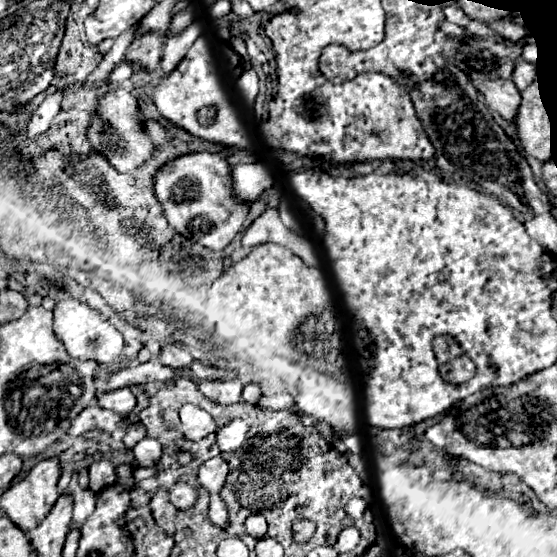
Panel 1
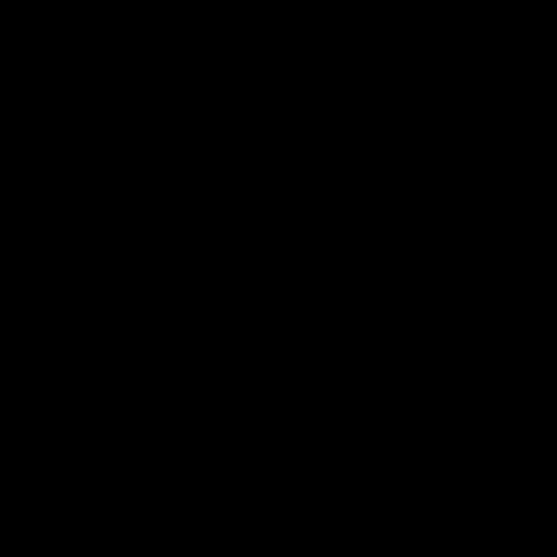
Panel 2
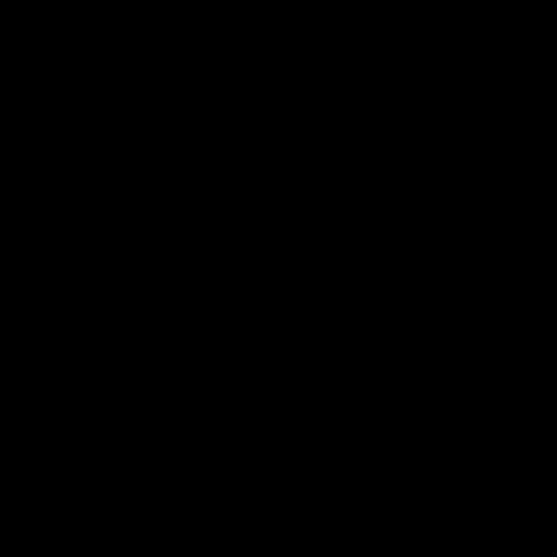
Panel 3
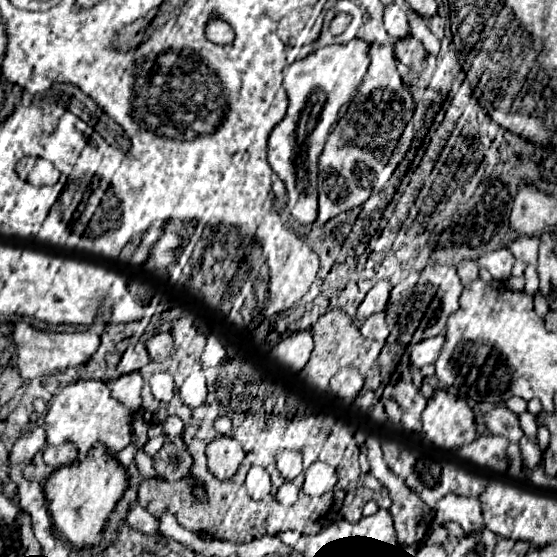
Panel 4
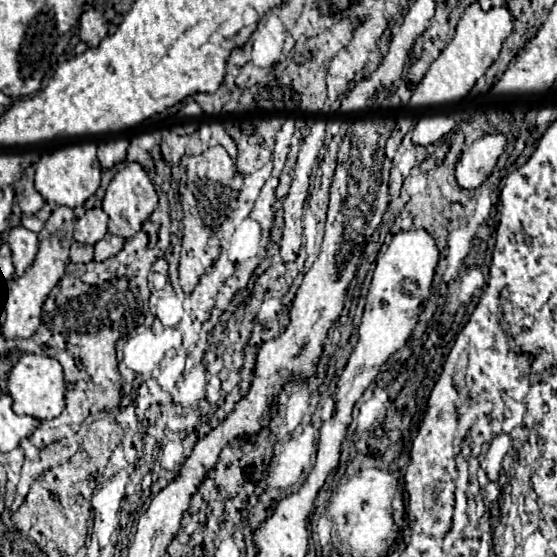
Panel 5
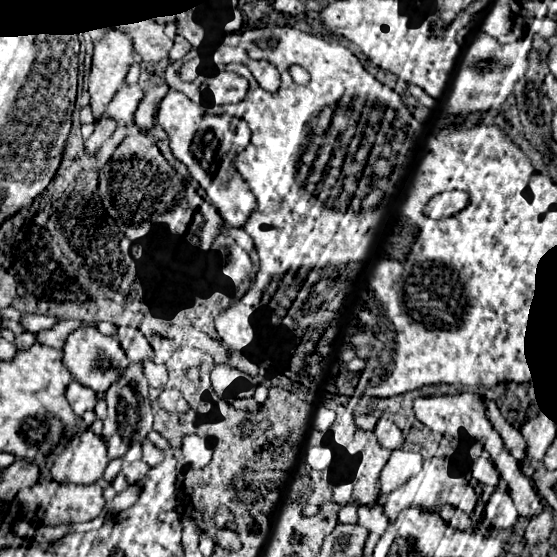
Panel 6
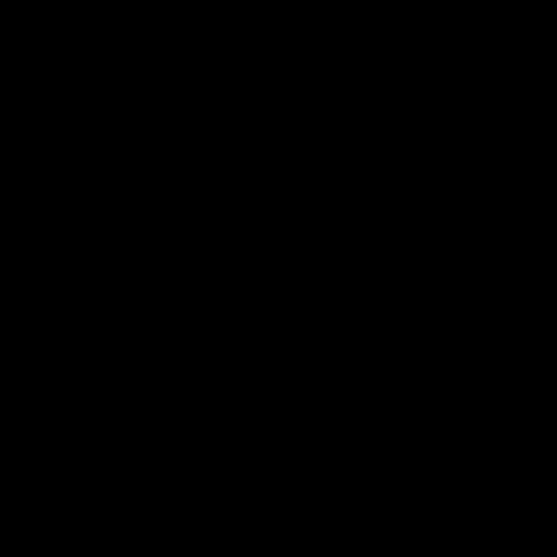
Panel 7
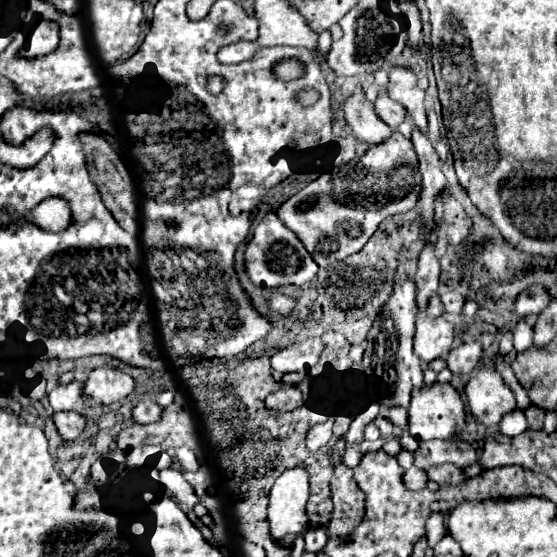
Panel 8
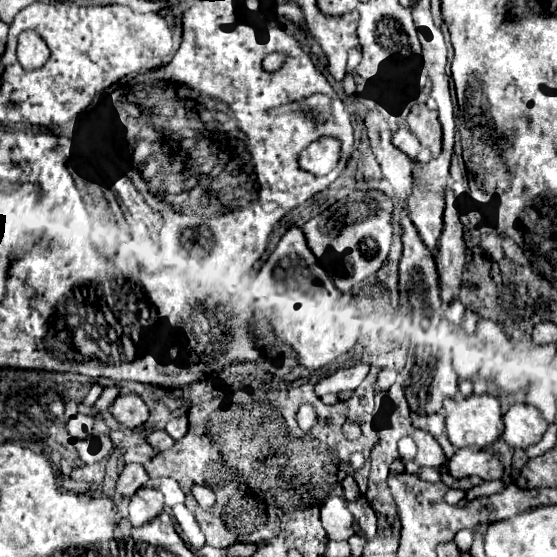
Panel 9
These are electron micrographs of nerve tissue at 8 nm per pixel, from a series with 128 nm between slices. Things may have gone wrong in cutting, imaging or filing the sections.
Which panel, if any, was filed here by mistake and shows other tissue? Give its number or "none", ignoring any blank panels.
5

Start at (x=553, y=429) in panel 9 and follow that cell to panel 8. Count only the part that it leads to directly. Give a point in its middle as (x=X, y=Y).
(x=516, y=424)

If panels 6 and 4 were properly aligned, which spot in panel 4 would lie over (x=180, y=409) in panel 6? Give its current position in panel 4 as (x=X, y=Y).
(x=341, y=368)

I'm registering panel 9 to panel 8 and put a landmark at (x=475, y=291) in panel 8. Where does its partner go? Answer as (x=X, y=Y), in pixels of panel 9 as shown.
(x=493, y=307)

